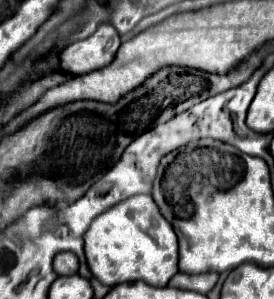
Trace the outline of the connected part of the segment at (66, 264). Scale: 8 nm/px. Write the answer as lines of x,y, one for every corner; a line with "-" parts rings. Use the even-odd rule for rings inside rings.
58,252
54,256
54,272
58,276
76,274
78,272
78,258
72,252

